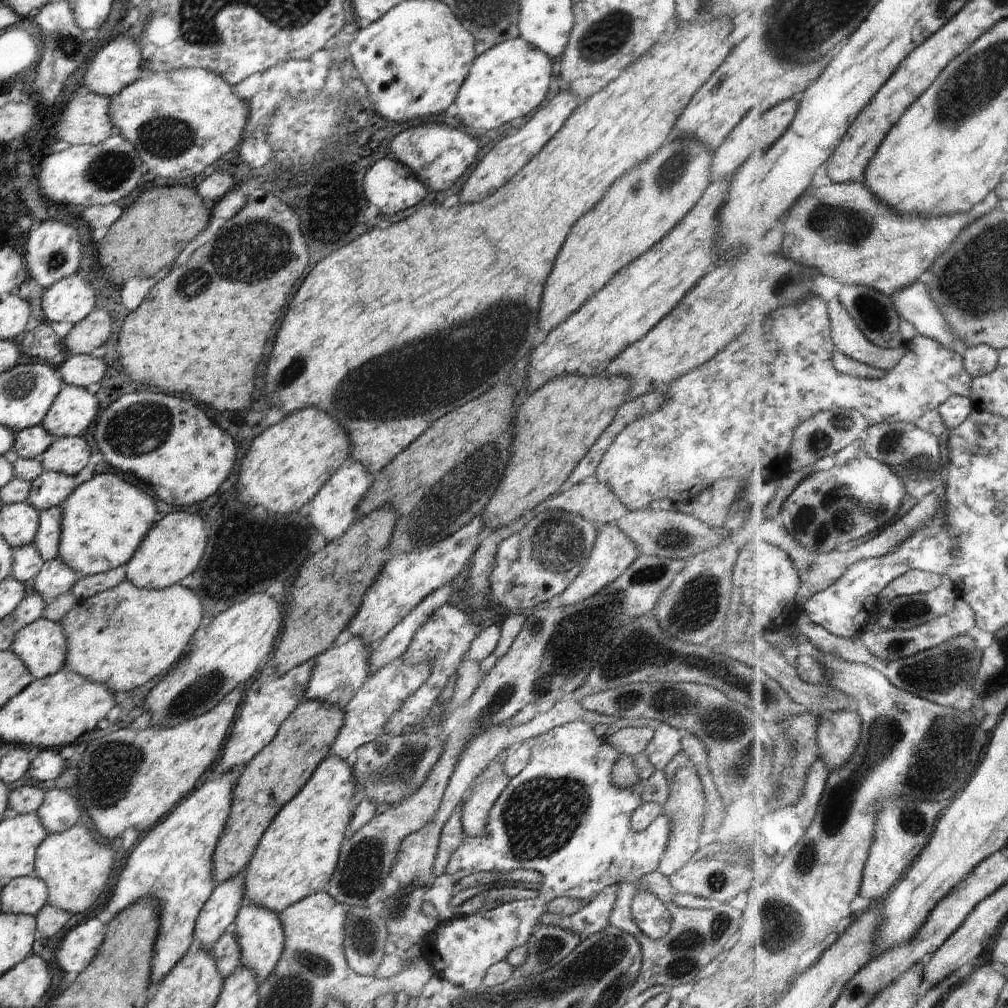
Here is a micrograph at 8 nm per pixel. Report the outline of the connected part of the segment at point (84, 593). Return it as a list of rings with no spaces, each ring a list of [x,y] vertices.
[[[122,565],[103,573],[79,578],[72,586],[71,591],[78,600],[83,601],[99,592],[118,586],[126,579],[126,567]]]

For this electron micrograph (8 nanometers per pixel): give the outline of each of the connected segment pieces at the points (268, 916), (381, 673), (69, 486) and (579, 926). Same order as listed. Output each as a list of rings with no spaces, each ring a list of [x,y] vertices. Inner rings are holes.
[[[244,903],[231,927],[240,947],[241,966],[250,969],[258,978],[258,983],[270,977],[284,950],[285,936],[277,916],[259,906]]]
[[[401,658],[392,661],[373,675],[368,676],[367,681],[358,689],[354,698],[343,708],[343,723],[339,728],[338,736],[332,743],[330,754],[342,760],[351,760],[355,750],[363,744],[377,740],[385,732],[386,721],[398,710],[400,703],[406,700],[422,686],[422,683],[430,676],[430,665],[407,665]]]
[[[44,471],[31,482],[31,490],[26,502],[40,512],[60,507],[75,488],[74,477],[54,471]]]
[[[617,885],[604,887],[594,900],[570,916],[546,912],[539,918],[539,924],[563,928],[581,938],[602,932],[609,925],[609,916],[616,902],[618,889]]]

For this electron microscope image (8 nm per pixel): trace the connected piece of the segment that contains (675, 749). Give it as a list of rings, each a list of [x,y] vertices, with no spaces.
[[[665,722],[658,726],[654,731],[653,739],[643,752],[654,765],[655,770],[663,770],[674,756],[682,751],[682,737],[681,731],[668,726]]]

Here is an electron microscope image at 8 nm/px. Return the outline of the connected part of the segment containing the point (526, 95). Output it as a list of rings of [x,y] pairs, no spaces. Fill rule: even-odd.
[[[522,37],[505,40],[473,60],[454,101],[458,118],[474,130],[496,130],[510,120],[526,116],[546,98],[556,70],[556,62]]]

